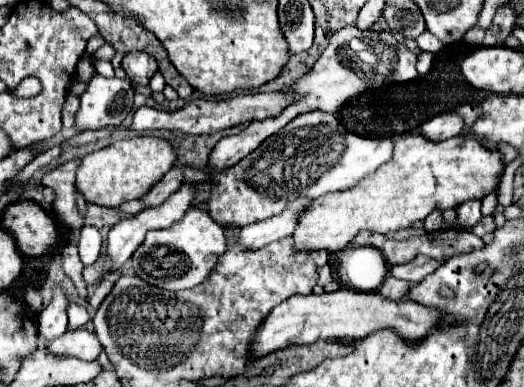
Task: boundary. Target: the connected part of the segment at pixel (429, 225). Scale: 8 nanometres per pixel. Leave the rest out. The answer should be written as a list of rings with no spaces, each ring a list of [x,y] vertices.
[[[434,210],[434,212],[424,220],[424,228],[426,228],[428,232],[434,232],[434,230],[440,230],[440,228],[442,228],[442,222],[444,222],[442,212],[440,212],[440,210]]]

